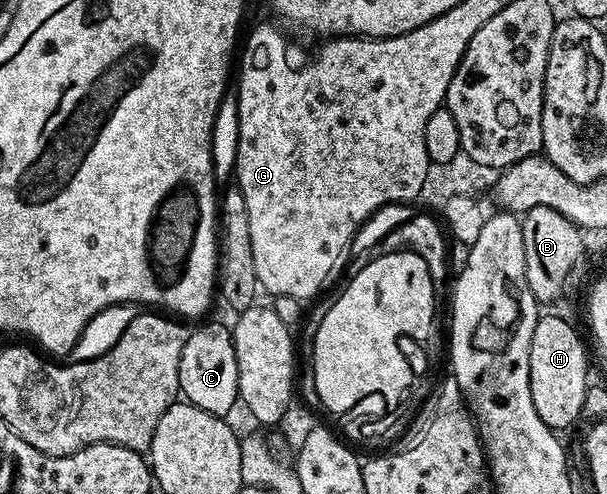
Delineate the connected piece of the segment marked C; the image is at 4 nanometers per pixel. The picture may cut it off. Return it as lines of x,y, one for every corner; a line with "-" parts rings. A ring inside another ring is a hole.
212,319
208,325
191,329
189,339
185,343
185,351
181,351
181,367
179,368
179,393
190,404
209,411
214,417
226,418
227,412
239,401
239,376
237,375
237,355
231,338
232,330
226,329
218,319

